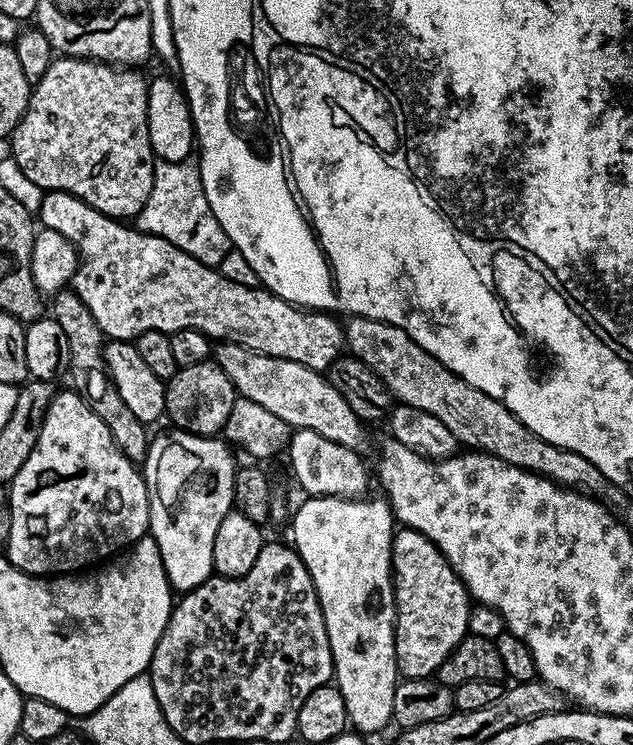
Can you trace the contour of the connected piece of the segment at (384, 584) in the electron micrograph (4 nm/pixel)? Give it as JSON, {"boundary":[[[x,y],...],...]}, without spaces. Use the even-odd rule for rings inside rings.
{"boundary":[[[314,496],[305,499],[305,504],[300,509],[295,509],[291,517],[292,540],[291,543],[296,549],[296,553],[302,558],[310,578],[314,582],[314,590],[318,594],[320,609],[326,622],[326,634],[330,638],[332,647],[332,666],[334,669],[334,683],[344,695],[348,719],[353,725],[360,728],[380,728],[384,723],[392,720],[394,710],[394,690],[398,683],[398,673],[396,671],[396,593],[392,582],[392,537],[394,535],[394,517],[392,508],[388,505],[387,499],[368,500],[369,498],[357,498],[354,500],[343,500],[337,496]]]}

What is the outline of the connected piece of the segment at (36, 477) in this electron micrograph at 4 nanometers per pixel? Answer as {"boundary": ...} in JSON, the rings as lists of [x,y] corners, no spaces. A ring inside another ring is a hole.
{"boundary":[[[69,390],[69,392],[57,391],[53,395],[47,414],[44,416],[44,425],[40,428],[38,442],[34,446],[30,458],[26,458],[26,462],[22,462],[22,470],[18,470],[18,474],[11,482],[6,515],[9,516],[6,555],[8,561],[15,568],[21,568],[23,572],[29,572],[32,576],[41,578],[48,578],[53,574],[76,574],[81,570],[91,569],[93,566],[115,557],[121,550],[131,548],[146,535],[149,531],[148,487],[144,485],[141,469],[133,464],[130,458],[126,458],[126,454],[122,454],[122,450],[118,450],[114,438],[110,438],[110,430],[106,430],[106,422],[102,422],[102,418],[98,418],[98,414],[94,414],[94,410],[86,403],[83,396],[75,390]]]}

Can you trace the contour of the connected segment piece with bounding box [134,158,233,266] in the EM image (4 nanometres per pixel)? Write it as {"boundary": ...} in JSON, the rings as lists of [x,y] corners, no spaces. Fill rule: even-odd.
{"boundary":[[[195,159],[178,162],[159,161],[154,170],[154,186],[146,198],[144,208],[134,217],[135,227],[151,236],[166,238],[178,250],[186,250],[198,262],[220,266],[227,258],[233,246],[228,236],[218,226],[218,218],[210,210],[210,202],[206,202],[206,190],[202,186],[200,166]]]}

